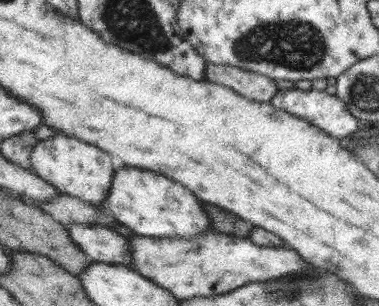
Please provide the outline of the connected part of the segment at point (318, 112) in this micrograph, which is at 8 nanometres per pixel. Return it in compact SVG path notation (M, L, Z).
M295 87L285 91L277 90L268 102L277 109L308 121L322 132L326 132L329 137L338 140L359 129L358 119L347 111L343 102L323 90L312 87L309 90L299 90Z

